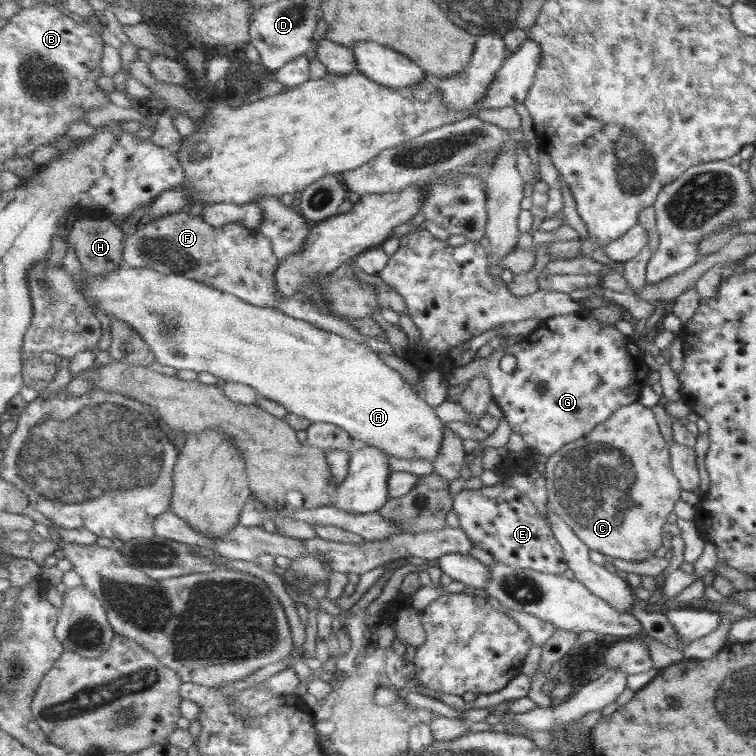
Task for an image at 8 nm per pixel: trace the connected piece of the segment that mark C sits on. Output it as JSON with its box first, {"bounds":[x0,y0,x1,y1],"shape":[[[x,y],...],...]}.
{"bounds":[545,402,680,560],"shape":[[[638,402],[620,407],[607,421],[597,425],[587,436],[565,445],[559,449],[557,454],[549,456],[545,469],[550,508],[557,511],[557,514],[560,514],[567,521],[567,524],[585,541],[590,549],[613,558],[644,560],[654,556],[657,548],[663,546],[663,526],[665,526],[667,518],[673,512],[674,502],[679,500],[680,484],[677,484],[676,476],[673,474],[671,444],[663,438],[663,434],[659,430],[659,424],[657,424],[657,418],[655,418],[651,407],[643,406]]]}

